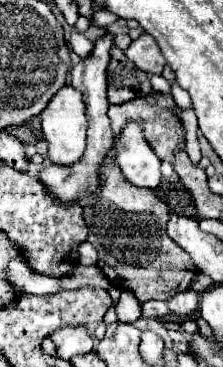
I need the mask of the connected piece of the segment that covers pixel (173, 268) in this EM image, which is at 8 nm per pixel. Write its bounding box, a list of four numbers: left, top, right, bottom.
[83,155,195,303]

